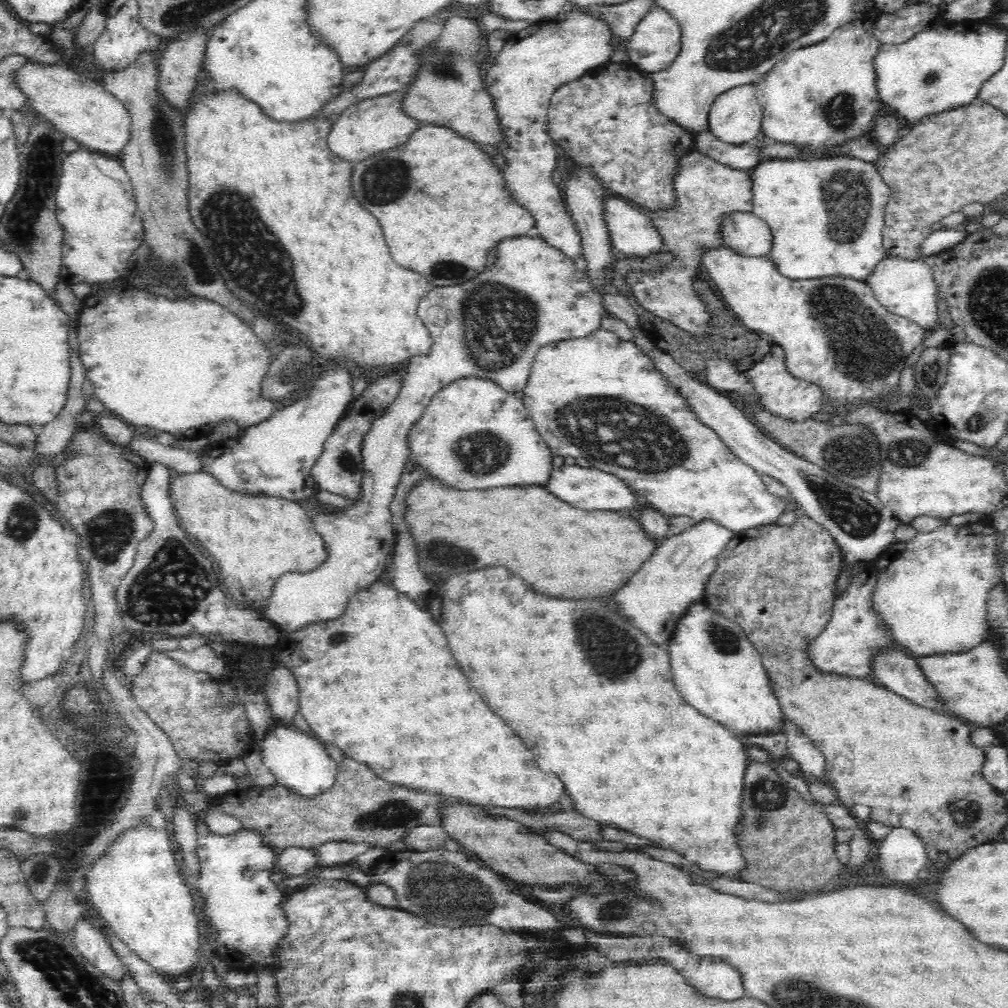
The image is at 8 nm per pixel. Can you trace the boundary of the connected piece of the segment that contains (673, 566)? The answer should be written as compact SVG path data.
M704 519L696 521L684 532L662 540L650 558L630 578L630 582L616 592L614 602L620 604L620 614L640 628L650 640L654 640L654 644L666 644L687 608L703 601L704 588L716 558L728 546L733 535L729 528L712 519Z

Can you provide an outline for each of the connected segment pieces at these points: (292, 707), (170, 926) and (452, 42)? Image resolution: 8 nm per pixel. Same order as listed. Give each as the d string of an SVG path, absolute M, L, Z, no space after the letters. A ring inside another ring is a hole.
M277 666L267 676L263 692L276 722L294 727L294 716L300 708L299 688L294 675L286 667Z
M143 823L120 832L112 838L110 848L94 864L87 868L86 892L90 906L96 910L102 923L113 934L120 937L132 952L153 966L167 979L173 980L190 972L198 962L198 940L200 940L199 920L194 912L194 900L190 888L184 884L184 878L178 872L178 864L174 858L174 848L170 842L167 828L153 828Z
M458 14L442 22L443 27L435 47L425 52L423 65L417 72L415 81L404 90L404 112L421 124L446 126L468 140L500 146L500 142L505 143L506 135L494 100L485 89L478 68L482 28L470 16Z

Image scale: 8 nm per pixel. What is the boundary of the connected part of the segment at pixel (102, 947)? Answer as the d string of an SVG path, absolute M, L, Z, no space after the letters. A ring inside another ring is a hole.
M84 918L73 929L72 940L78 952L100 972L121 982L125 964L112 948L109 938L102 928L96 928Z

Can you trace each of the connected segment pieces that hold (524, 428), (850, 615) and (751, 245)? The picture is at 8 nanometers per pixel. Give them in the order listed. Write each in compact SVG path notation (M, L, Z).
M474 376L448 382L431 398L422 418L410 436L411 458L427 468L426 474L435 476L454 488L494 488L494 486L545 485L550 480L555 454L540 438L534 422L528 418L523 398L500 388L492 380Z
M876 560L869 562L848 563L847 588L837 594L830 622L824 632L810 641L808 652L817 666L830 674L842 674L854 678L871 677L873 674L873 660L878 653L886 651L900 651L891 630L884 624L881 616L873 607L873 594L878 586Z
M731 212L721 224L723 244L744 256L766 256L773 247L767 222L753 212Z

